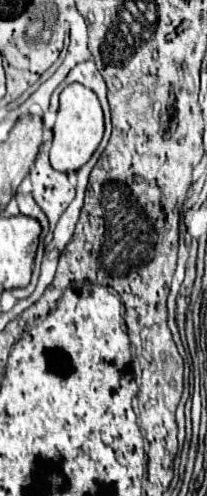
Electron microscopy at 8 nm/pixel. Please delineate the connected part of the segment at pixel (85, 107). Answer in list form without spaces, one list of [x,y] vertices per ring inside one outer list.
[[[69,84],[59,96],[61,106],[57,112],[57,122],[53,128],[53,146],[51,146],[51,166],[59,172],[75,172],[97,150],[101,138],[103,138],[103,110],[99,104],[99,98],[93,90],[85,88],[83,84]]]

